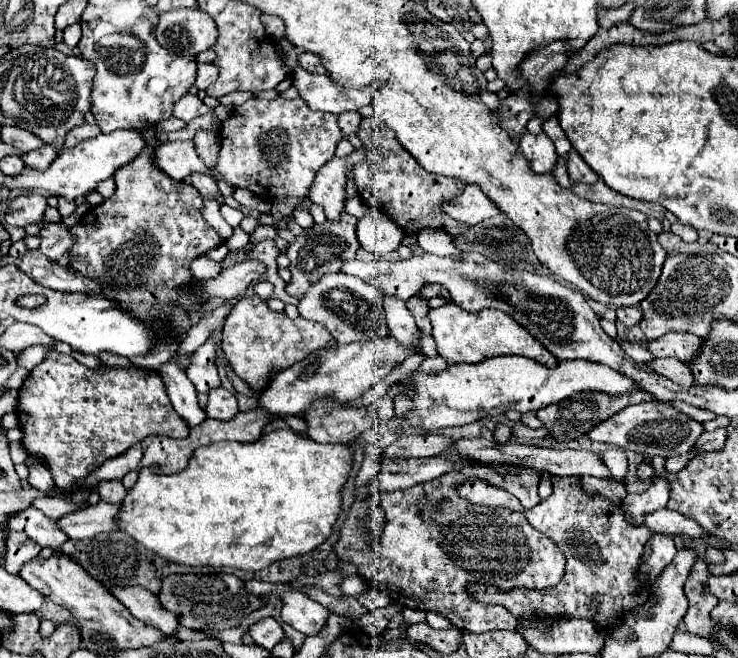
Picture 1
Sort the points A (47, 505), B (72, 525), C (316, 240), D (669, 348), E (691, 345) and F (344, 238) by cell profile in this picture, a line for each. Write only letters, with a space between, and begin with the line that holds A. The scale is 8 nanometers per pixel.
A
B
C F
D E

